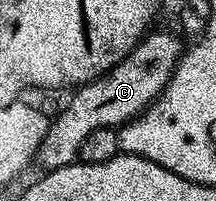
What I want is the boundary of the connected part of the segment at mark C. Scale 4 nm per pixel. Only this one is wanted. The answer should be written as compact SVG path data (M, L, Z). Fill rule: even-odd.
M166 29L153 33L143 37L138 46L116 67L102 73L95 81L77 86L69 94L70 102L51 120L48 135L44 135L38 148L36 161L43 165L43 170L75 164L80 147L84 147L84 139L88 139L92 131L125 125L145 113L150 104L160 96L172 79L174 68L183 55L184 44L182 45L176 34L169 33Z

